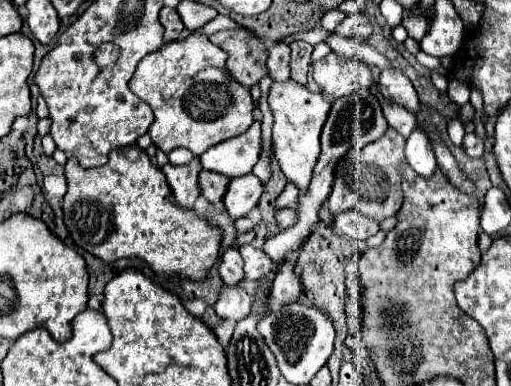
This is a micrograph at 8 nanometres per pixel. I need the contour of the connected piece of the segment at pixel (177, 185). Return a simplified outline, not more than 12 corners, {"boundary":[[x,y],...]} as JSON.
{"boundary":[[199,159],[163,165],[175,205],[191,211],[199,197]]}

